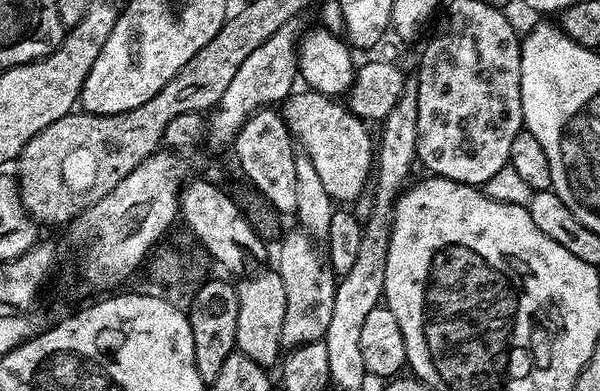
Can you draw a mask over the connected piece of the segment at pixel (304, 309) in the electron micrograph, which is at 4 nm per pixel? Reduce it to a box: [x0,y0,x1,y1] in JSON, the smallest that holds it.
[274,229,337,349]

